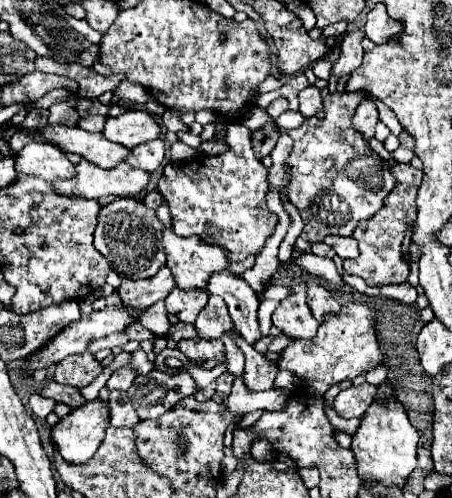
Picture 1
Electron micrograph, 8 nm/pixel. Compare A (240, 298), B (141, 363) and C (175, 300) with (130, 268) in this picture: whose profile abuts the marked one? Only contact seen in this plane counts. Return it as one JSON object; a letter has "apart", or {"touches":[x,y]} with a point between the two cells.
{"A":"apart","B":"apart","C":"apart"}

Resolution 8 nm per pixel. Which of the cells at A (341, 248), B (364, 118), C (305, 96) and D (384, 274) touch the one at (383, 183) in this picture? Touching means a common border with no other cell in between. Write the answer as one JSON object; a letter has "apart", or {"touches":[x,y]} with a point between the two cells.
{"A":{"touches":[337,235]},"B":{"touches":[353,125]},"C":{"touches":[318,116]},"D":{"touches":[382,200]}}

